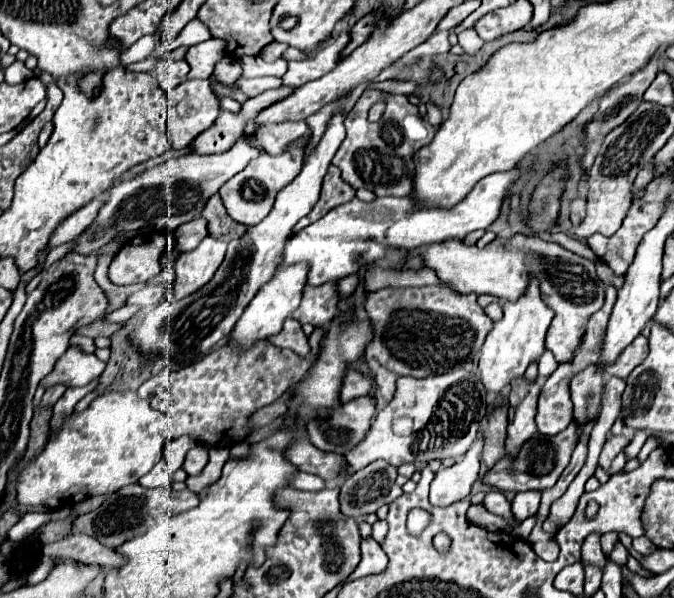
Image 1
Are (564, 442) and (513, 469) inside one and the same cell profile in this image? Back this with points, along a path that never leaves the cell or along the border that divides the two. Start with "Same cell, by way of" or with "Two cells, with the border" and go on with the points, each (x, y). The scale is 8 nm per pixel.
Same cell, by way of (539, 453)

